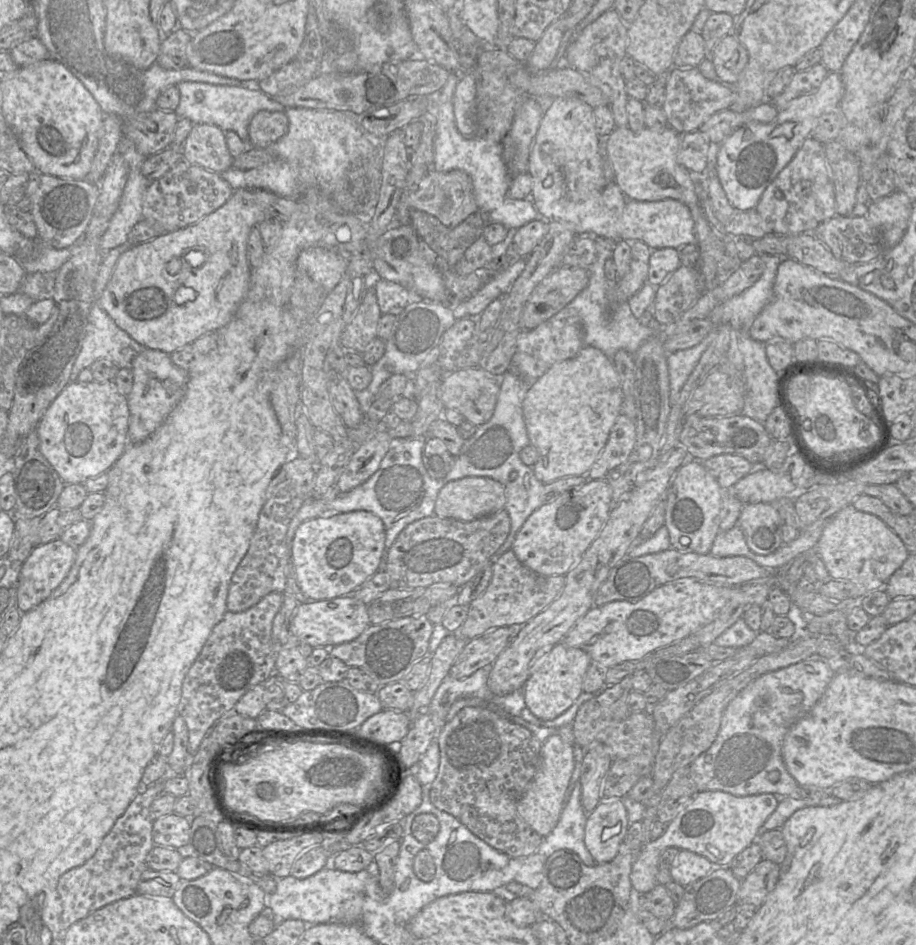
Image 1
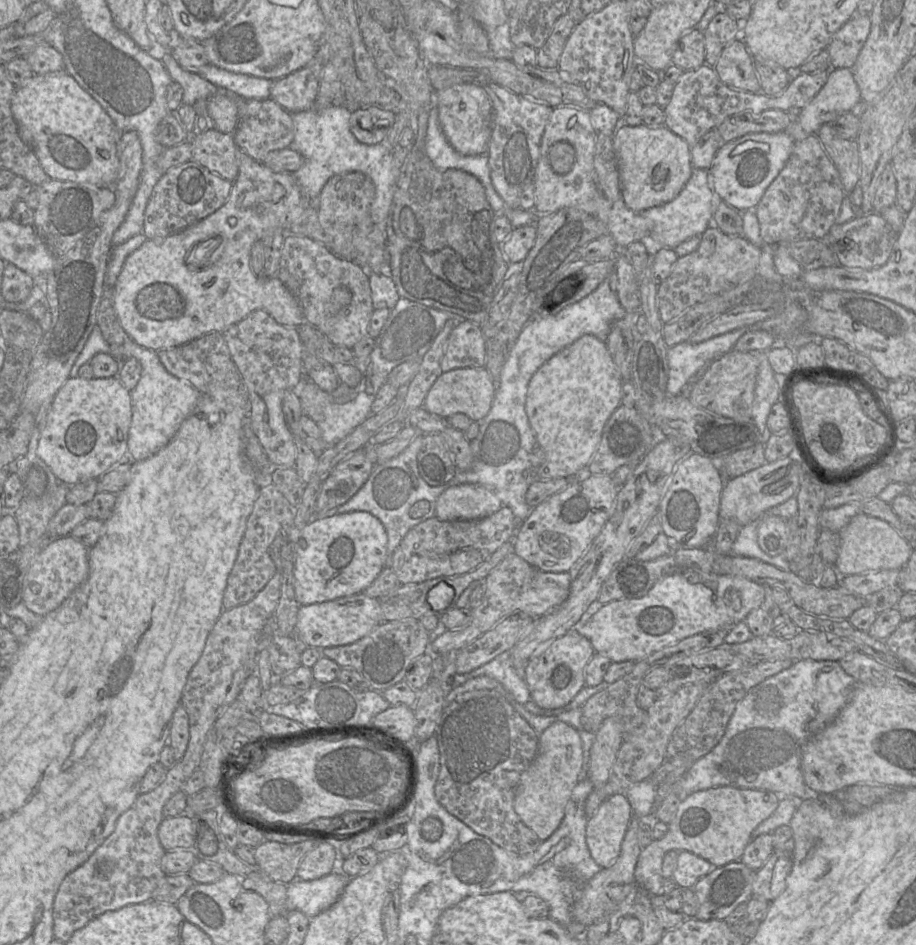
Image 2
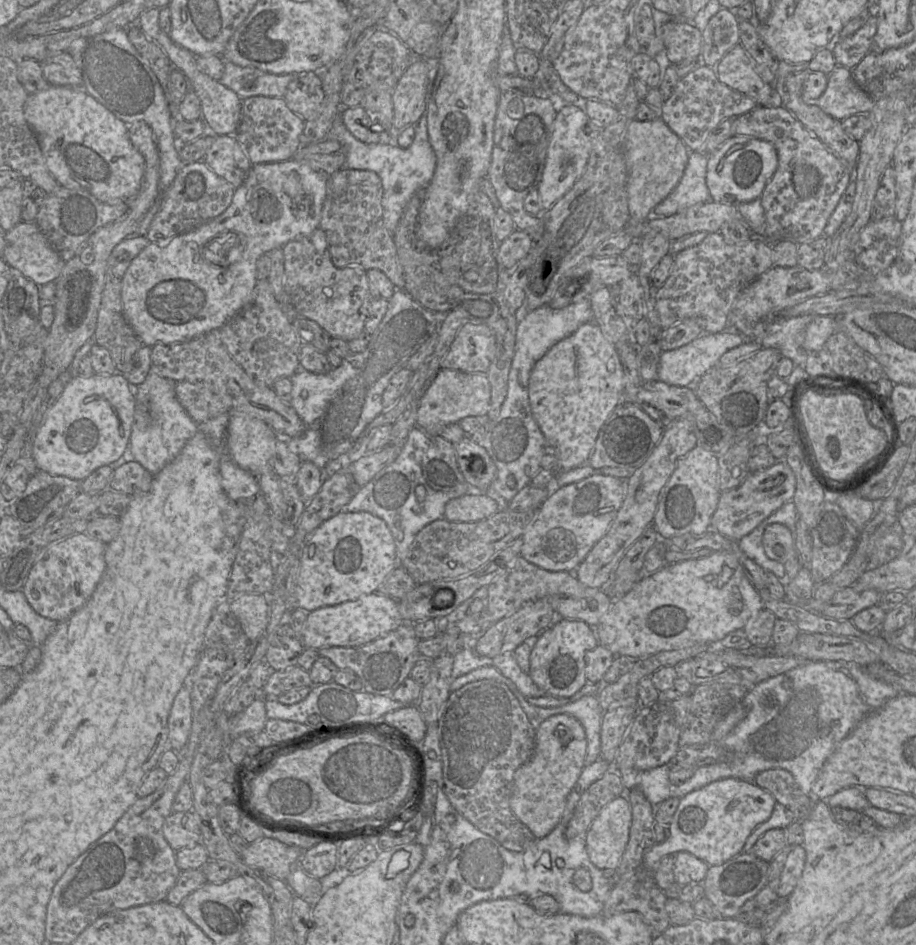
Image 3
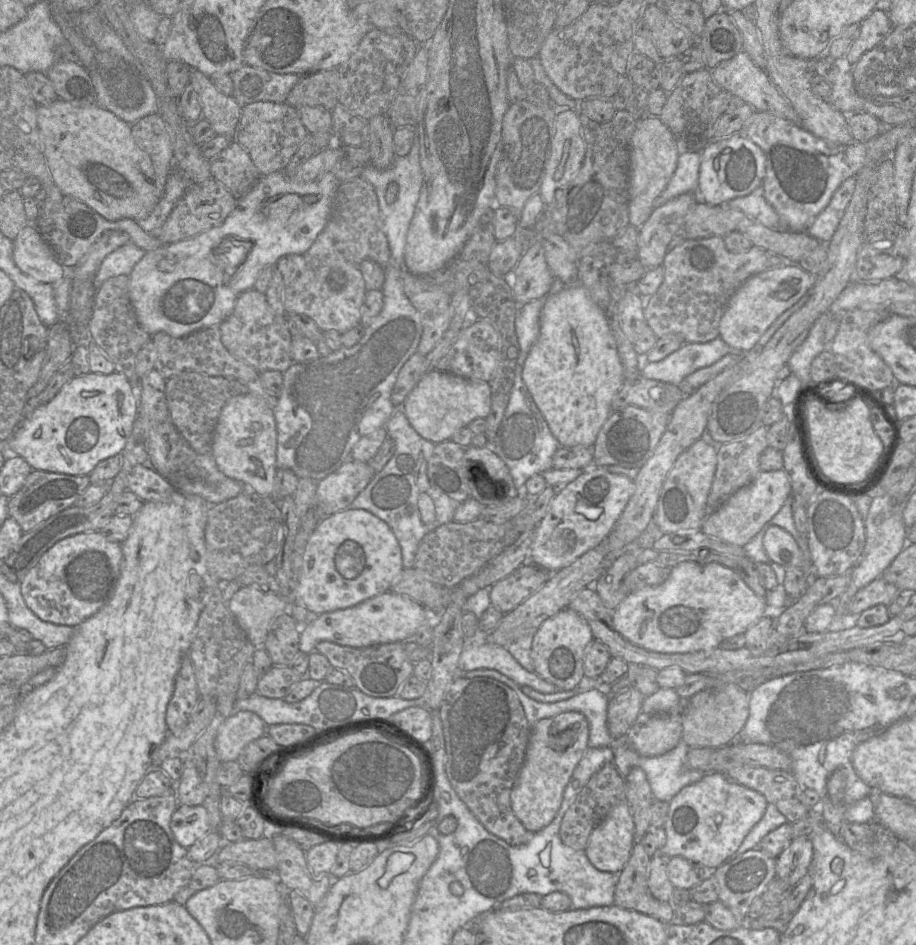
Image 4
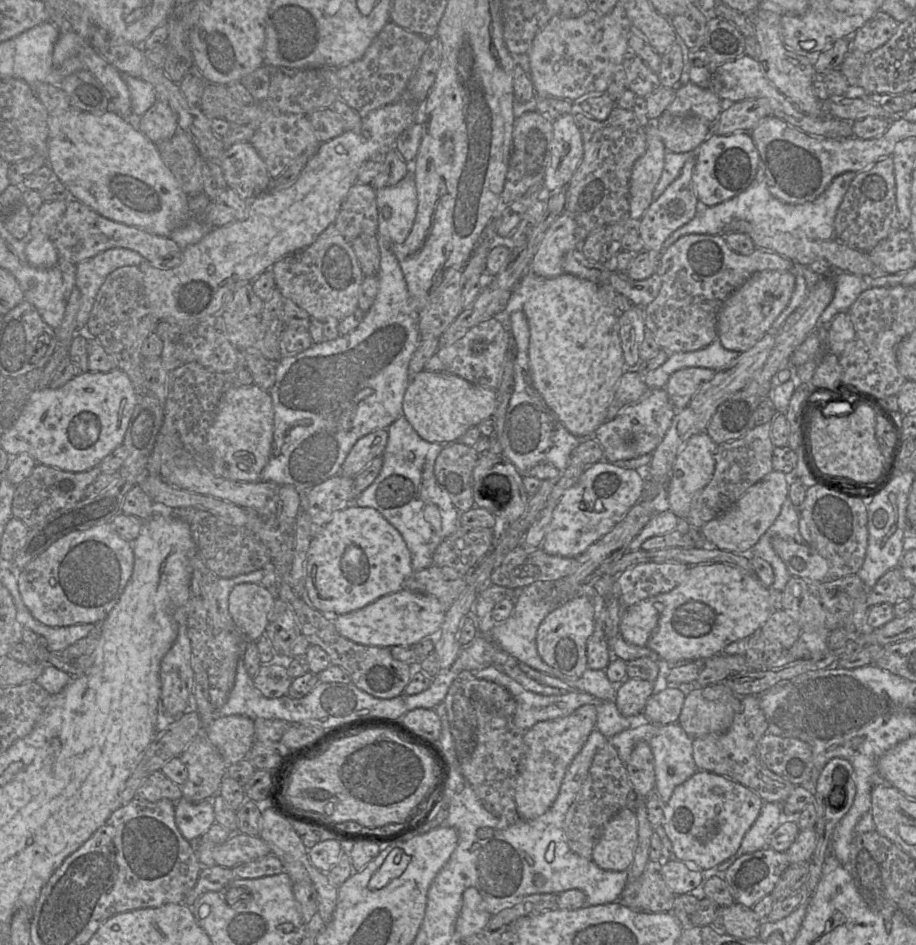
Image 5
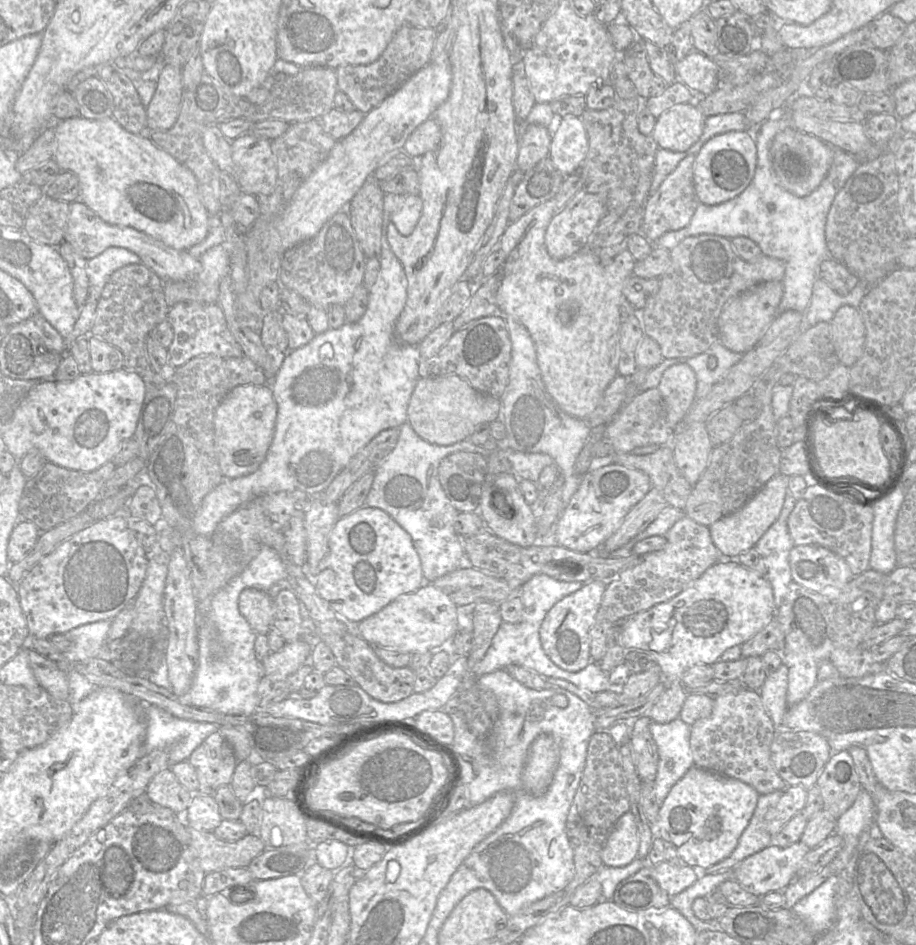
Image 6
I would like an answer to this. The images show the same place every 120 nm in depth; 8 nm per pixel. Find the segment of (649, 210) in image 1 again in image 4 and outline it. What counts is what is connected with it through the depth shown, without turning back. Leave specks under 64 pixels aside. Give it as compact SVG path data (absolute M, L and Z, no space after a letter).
M682 149L677 162L676 170L666 188L654 200L653 208L660 207L682 194L695 192L697 202L700 202L701 193L698 190L701 152L692 149Z

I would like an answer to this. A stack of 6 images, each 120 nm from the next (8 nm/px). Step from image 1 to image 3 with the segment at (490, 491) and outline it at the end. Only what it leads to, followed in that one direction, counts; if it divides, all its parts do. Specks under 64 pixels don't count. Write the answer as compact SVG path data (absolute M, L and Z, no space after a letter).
M466 494L447 502L444 518L452 522L475 522L498 511L497 502L487 495Z

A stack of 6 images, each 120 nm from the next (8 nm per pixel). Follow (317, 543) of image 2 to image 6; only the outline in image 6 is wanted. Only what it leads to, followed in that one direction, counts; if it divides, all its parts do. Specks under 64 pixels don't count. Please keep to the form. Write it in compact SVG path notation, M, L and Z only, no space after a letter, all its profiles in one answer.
M364 505L339 517L335 523L329 534L328 552L319 563L313 583L319 596L335 612L357 624L379 612L400 595L418 590L425 583L425 578L410 535L385 511Z

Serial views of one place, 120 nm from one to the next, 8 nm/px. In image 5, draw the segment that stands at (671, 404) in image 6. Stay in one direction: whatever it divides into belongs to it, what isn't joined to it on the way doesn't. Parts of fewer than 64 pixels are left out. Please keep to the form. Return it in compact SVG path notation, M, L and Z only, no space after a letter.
M683 368L672 373L665 385L674 413L682 411L704 383L714 378L717 371L702 368Z

